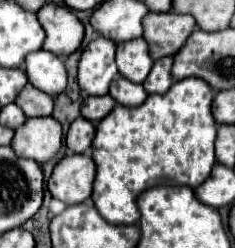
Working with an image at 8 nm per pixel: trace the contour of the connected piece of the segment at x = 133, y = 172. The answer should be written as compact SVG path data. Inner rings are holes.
M184 78L172 84L166 94L150 94L142 106L128 108L118 104L96 128L96 138L92 142L92 158L96 162L94 180L94 206L110 224L136 224L140 220L140 210L136 198L140 192L158 184L178 184L178 186L200 186L216 164L214 140L218 124L212 116L214 90L202 78Z

